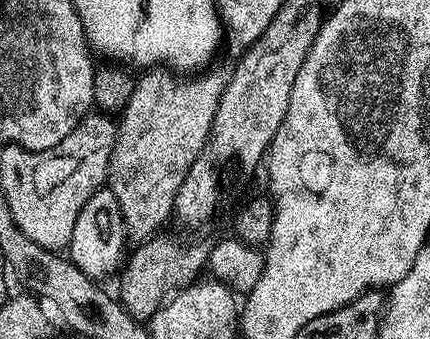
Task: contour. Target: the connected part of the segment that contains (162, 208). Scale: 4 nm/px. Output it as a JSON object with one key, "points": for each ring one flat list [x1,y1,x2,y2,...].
{"points":[[142,75,133,87,131,99,127,102,118,121,116,142,109,159,108,187,119,202,119,210,124,220,125,233,134,245,145,243,150,239,166,220,173,209,174,197,185,178,191,164,203,151,211,130,211,124,217,110,211,104,211,96,207,92,195,90,167,90,165,80,149,78]]}

